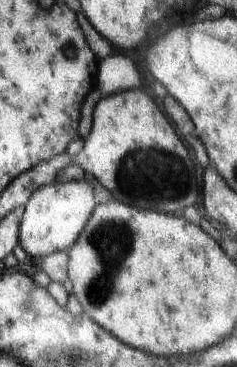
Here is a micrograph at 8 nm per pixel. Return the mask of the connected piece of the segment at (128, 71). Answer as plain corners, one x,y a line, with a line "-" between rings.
116,51
104,60
100,60
98,86
104,96
112,96
116,90
137,85
137,73
130,54

